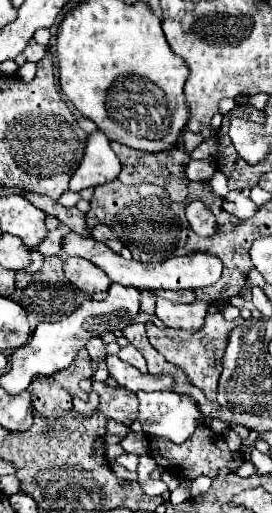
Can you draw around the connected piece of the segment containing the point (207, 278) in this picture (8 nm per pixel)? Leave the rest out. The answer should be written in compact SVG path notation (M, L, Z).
M67 233L63 237L61 249L63 249L65 255L77 255L77 257L83 257L83 259L91 261L93 265L103 269L107 273L107 277L111 281L115 281L115 283L131 285L135 289L149 289L149 291L155 291L155 289L179 291L179 289L209 287L209 285L219 281L221 269L223 269L221 259L211 255L211 253L205 253L205 251L193 251L193 253L183 255L183 257L171 257L171 259L167 259L163 263L139 263L135 259L125 261L121 255L115 255L105 243L99 243L95 239L87 239L87 237L75 235L75 233Z

